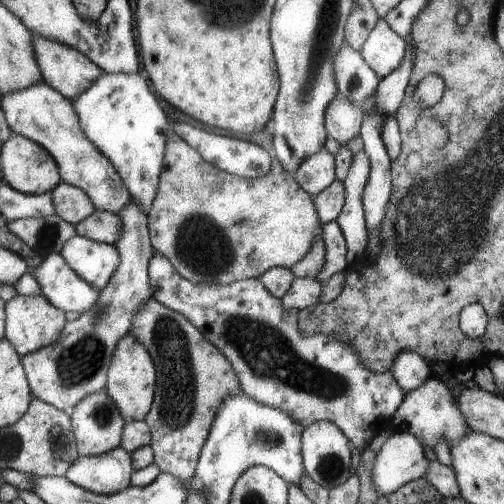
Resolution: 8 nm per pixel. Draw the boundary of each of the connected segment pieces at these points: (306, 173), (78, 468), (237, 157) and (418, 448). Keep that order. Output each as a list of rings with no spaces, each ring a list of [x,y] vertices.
[[[322,148],[316,155],[305,159],[292,176],[311,197],[318,196],[336,182],[336,163],[331,153]]]
[[[119,447],[101,456],[82,455],[66,477],[91,492],[116,495],[130,487],[134,472],[131,454]]]
[[[186,122],[175,124],[173,132],[178,137],[182,137],[192,148],[198,150],[204,160],[215,165],[216,168],[222,169],[223,172],[248,179],[256,179],[269,174],[276,167],[272,153],[268,153],[262,146],[257,146],[256,144],[252,144],[252,142],[236,140],[236,138],[220,136],[220,134],[212,134],[212,132],[200,130],[200,128],[192,126],[192,124],[186,124]]]
[[[394,432],[381,447],[375,457],[375,464],[371,471],[371,486],[380,497],[389,497],[405,483],[425,476],[427,471],[426,456],[422,443],[411,433]]]

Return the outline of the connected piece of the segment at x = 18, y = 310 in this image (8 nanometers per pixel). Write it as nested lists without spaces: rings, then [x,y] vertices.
[[[19,295],[8,302],[7,314],[7,338],[19,349],[23,358],[59,342],[69,324],[68,314],[57,308],[45,295]]]

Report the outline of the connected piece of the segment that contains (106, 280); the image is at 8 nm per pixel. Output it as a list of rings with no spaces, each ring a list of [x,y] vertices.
[[[81,235],[72,238],[62,254],[76,272],[102,290],[111,284],[122,265],[121,253],[114,244],[100,243]]]

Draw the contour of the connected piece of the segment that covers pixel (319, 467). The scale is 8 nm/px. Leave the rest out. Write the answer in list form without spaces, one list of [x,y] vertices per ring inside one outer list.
[[[320,421],[308,426],[303,433],[303,464],[312,480],[326,489],[343,484],[352,474],[352,448],[349,439],[336,424]]]

